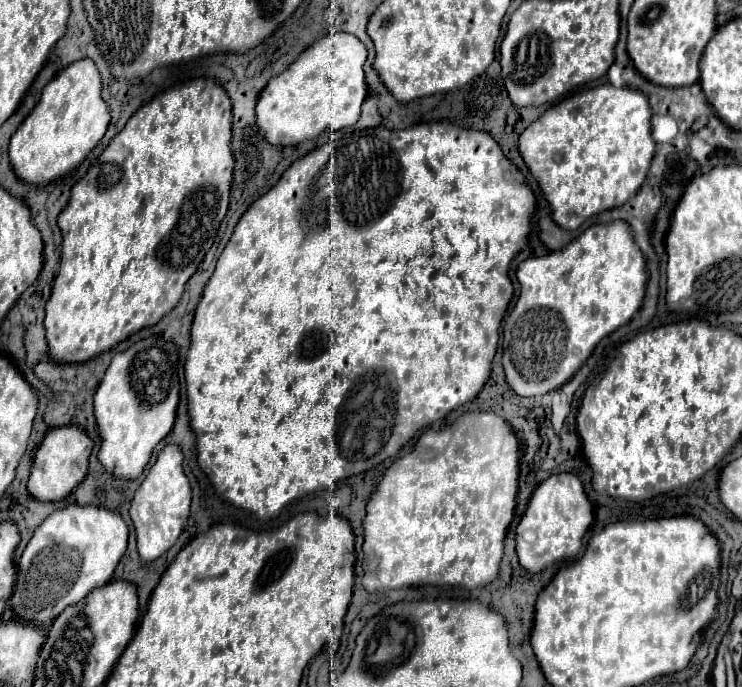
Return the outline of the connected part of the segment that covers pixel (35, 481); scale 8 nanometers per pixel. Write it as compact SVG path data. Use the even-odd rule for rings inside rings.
M78 425L50 429L34 455L28 479L28 491L36 497L36 501L60 501L68 497L86 477L90 453L92 453L92 441Z

